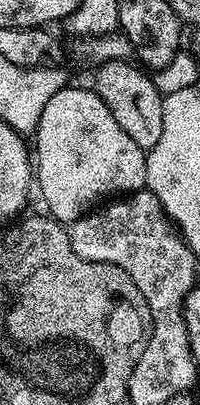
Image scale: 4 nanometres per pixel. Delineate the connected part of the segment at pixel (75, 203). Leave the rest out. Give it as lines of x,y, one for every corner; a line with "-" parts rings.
67,87
56,91
44,107
44,115
40,115
40,123
32,140
32,149
36,154
36,189
42,192
45,212
59,223
80,219
107,199
133,195
146,189
147,150
136,147
136,142
120,128
120,123
116,123
112,111
108,111
93,88

